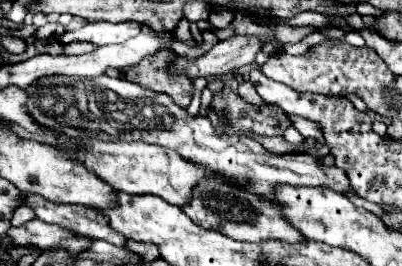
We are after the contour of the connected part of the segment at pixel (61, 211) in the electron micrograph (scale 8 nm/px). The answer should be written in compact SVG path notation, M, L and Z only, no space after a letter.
M29 194L25 198L25 204L33 206L37 218L41 218L45 222L53 222L53 224L65 226L81 236L91 236L95 240L105 240L109 244L125 248L127 238L123 234L117 234L115 230L109 230L109 218L105 218L105 214L101 214L95 208L55 204L37 194Z

